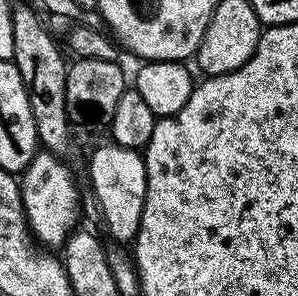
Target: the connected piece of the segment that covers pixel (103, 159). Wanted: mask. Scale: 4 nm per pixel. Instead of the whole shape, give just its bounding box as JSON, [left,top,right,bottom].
[90,141,146,244]

